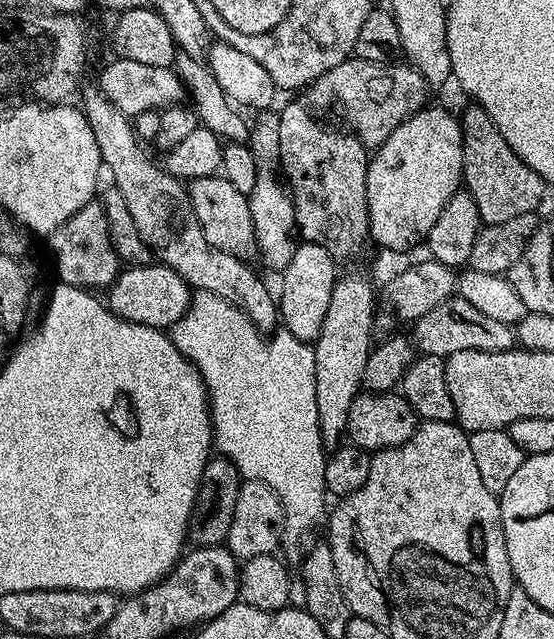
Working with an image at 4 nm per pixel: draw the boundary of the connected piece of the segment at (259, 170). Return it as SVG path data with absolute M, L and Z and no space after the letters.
M270 109L256 113L254 118L249 126L249 147L251 146L251 158L255 161L256 178L251 190L249 189L249 201L255 225L255 244L261 258L263 254L264 264L272 266L276 272L279 272L289 264L297 245L295 203L277 173L281 166L279 161L279 145L281 144L279 115L274 109Z

